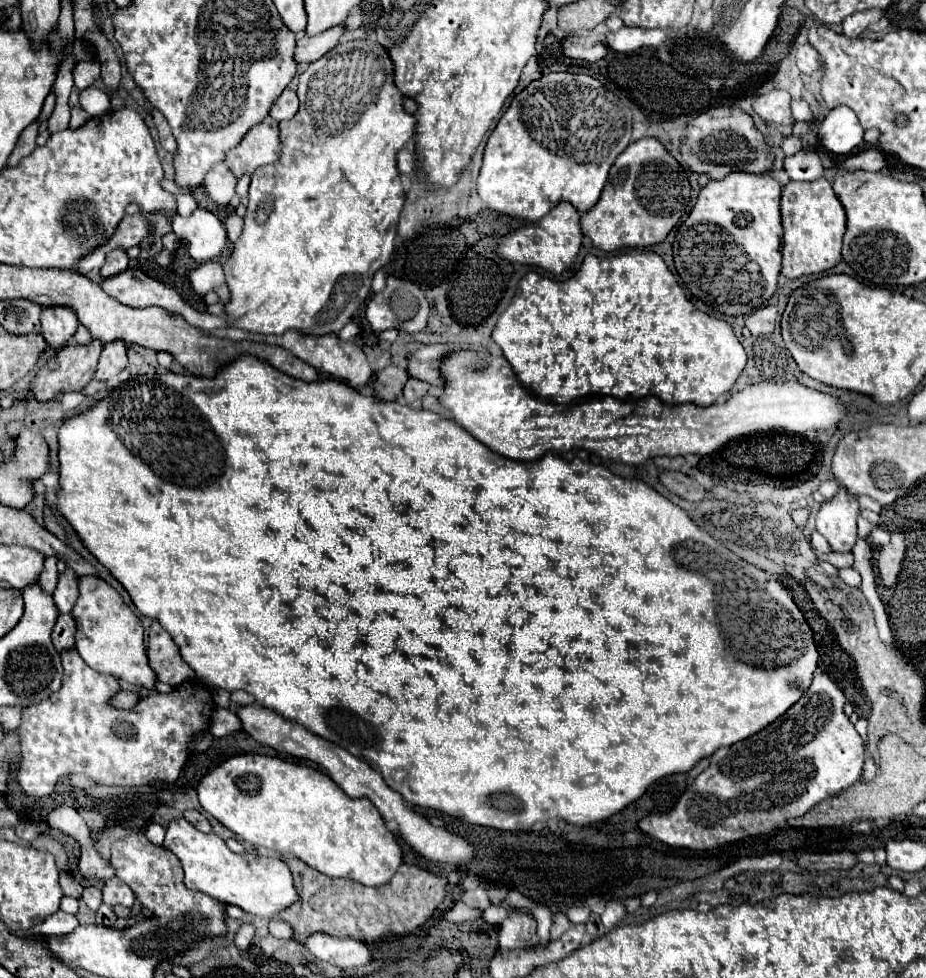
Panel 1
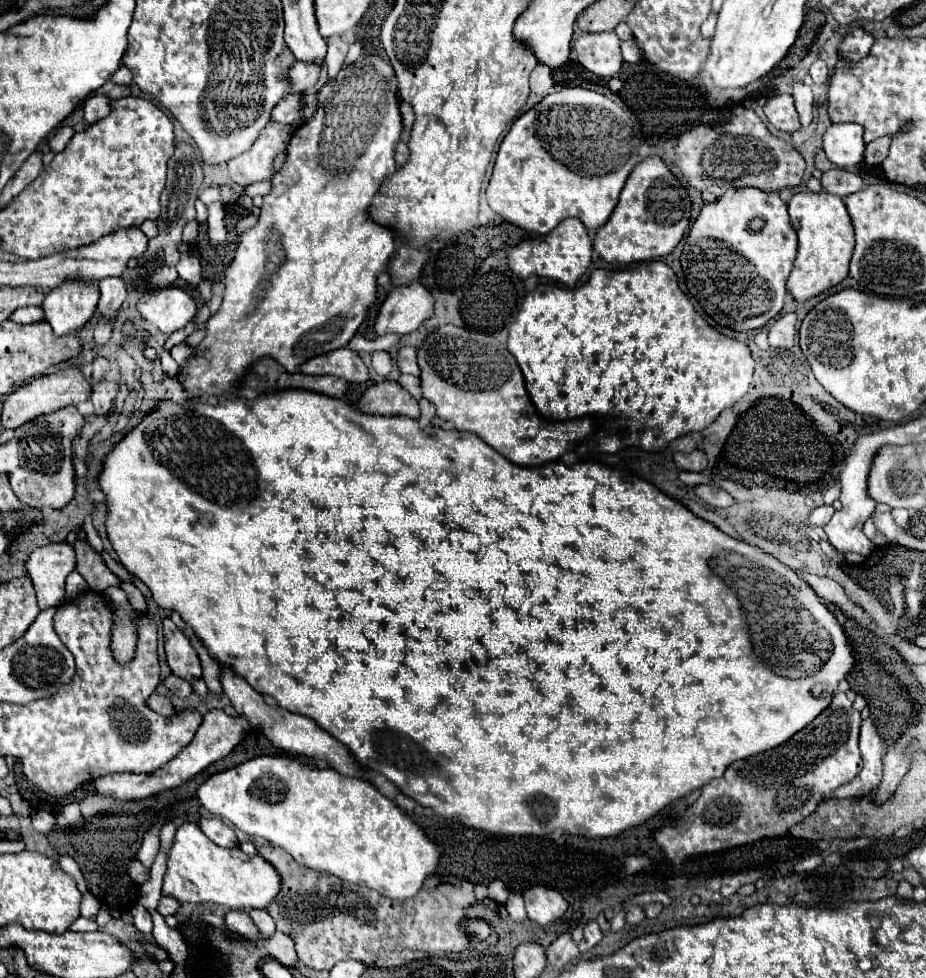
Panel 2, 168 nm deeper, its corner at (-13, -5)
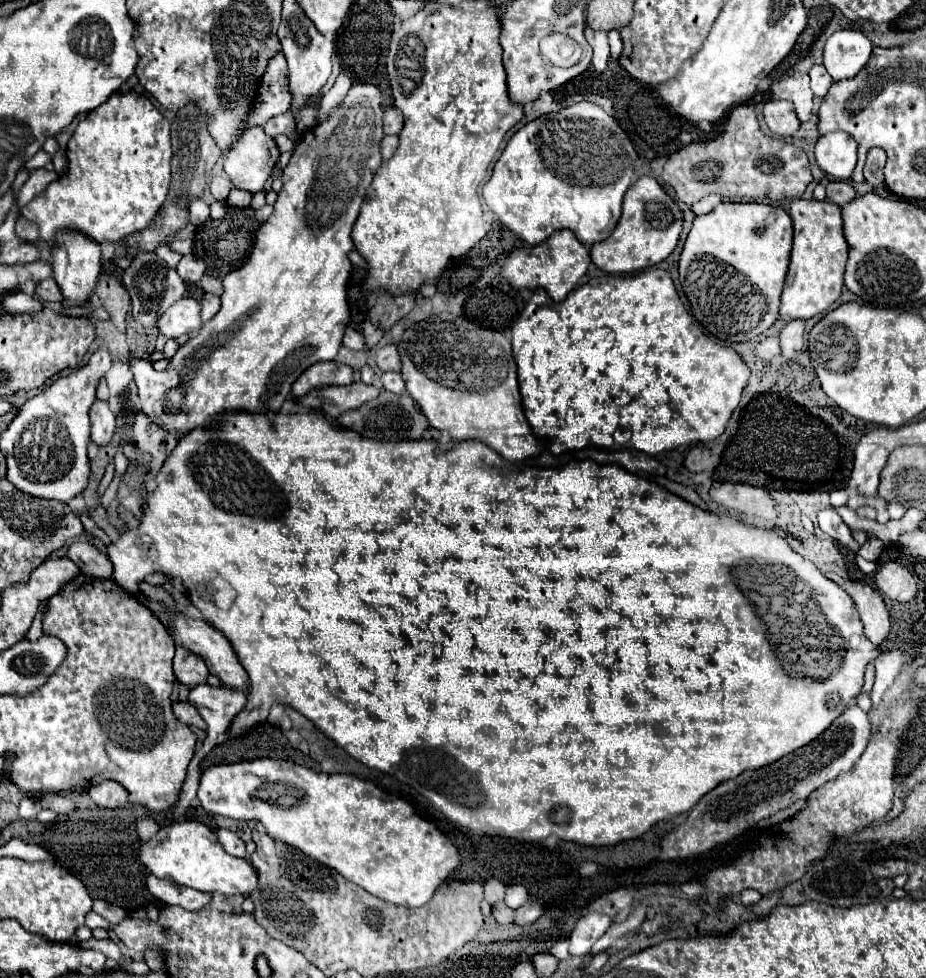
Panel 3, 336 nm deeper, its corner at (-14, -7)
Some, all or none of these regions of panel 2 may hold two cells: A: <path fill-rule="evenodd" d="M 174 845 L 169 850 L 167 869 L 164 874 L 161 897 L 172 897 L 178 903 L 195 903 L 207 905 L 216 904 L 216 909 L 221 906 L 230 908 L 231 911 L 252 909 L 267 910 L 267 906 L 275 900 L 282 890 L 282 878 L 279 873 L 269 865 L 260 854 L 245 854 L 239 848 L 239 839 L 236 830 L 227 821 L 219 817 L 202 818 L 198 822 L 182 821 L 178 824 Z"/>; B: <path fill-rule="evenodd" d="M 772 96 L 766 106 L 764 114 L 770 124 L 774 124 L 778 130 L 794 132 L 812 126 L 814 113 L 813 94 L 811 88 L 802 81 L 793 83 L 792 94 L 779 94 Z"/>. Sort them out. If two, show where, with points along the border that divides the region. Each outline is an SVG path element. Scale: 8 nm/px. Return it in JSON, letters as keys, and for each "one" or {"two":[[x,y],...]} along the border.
{"A":{"two":[[198,824],[199,829],[218,845],[223,847],[238,846]]},"B":{"two":[[791,94],[796,111],[802,128]]}}

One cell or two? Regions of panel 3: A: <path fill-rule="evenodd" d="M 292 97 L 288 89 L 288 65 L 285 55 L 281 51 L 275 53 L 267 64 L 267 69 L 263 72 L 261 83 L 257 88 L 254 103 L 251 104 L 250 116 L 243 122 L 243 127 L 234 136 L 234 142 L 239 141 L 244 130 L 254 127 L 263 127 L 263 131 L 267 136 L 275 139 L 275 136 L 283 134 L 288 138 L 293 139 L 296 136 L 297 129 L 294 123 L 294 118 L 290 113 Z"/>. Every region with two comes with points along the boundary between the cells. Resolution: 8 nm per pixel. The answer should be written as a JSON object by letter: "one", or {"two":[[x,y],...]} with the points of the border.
{"A":{"two":[[289,111],[287,110],[272,117],[263,127]]}}

